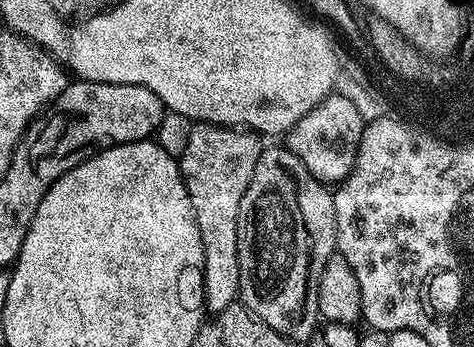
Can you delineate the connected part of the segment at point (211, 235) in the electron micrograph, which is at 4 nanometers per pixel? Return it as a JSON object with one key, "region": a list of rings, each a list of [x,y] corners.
{"region":[[[204,123],[194,124],[192,128],[179,152],[179,164],[195,211],[195,223],[203,239],[205,307],[210,314],[216,315],[239,297],[237,216],[243,191],[247,191],[247,183],[257,162],[259,144],[258,138],[244,129],[226,129],[223,125]]]}

